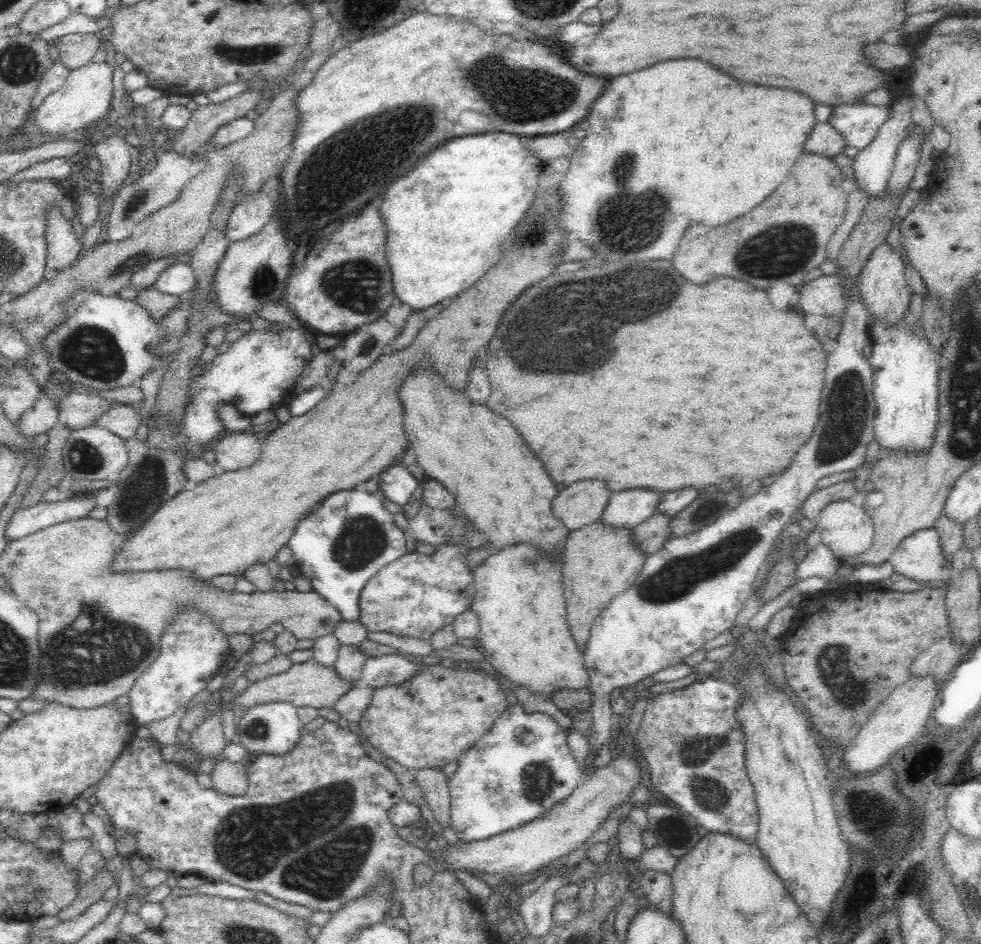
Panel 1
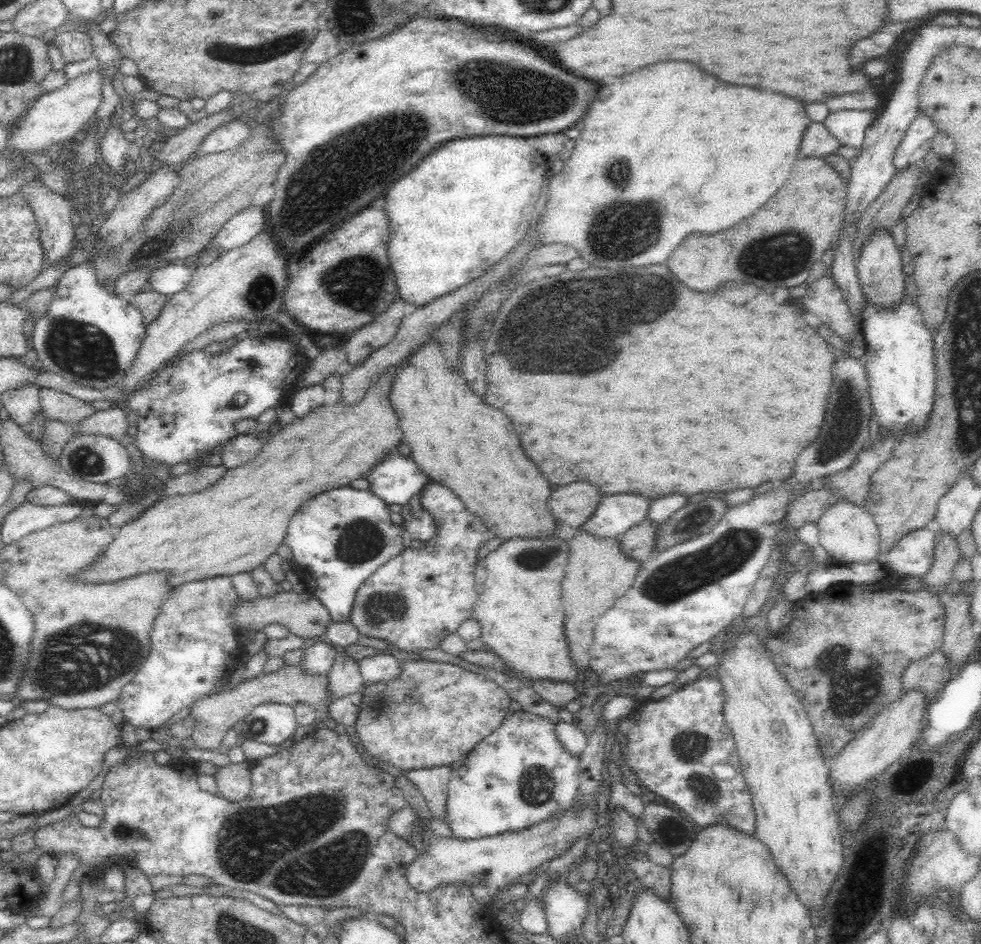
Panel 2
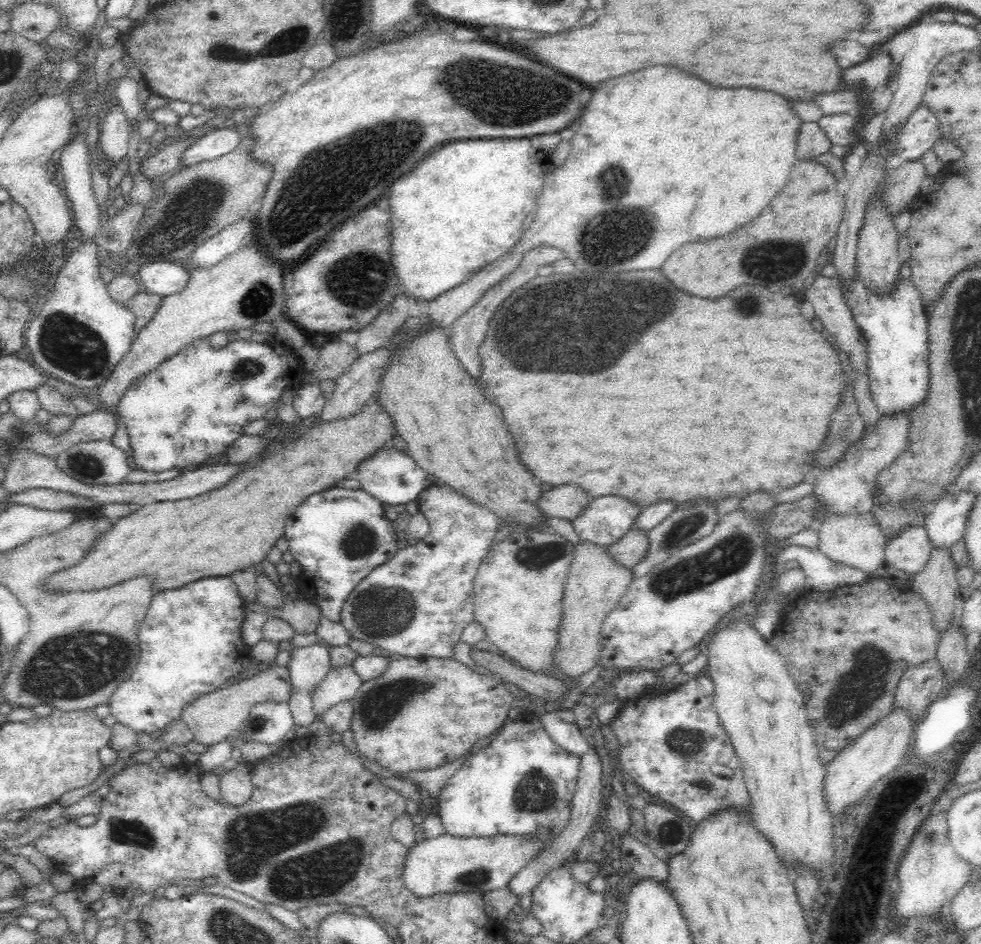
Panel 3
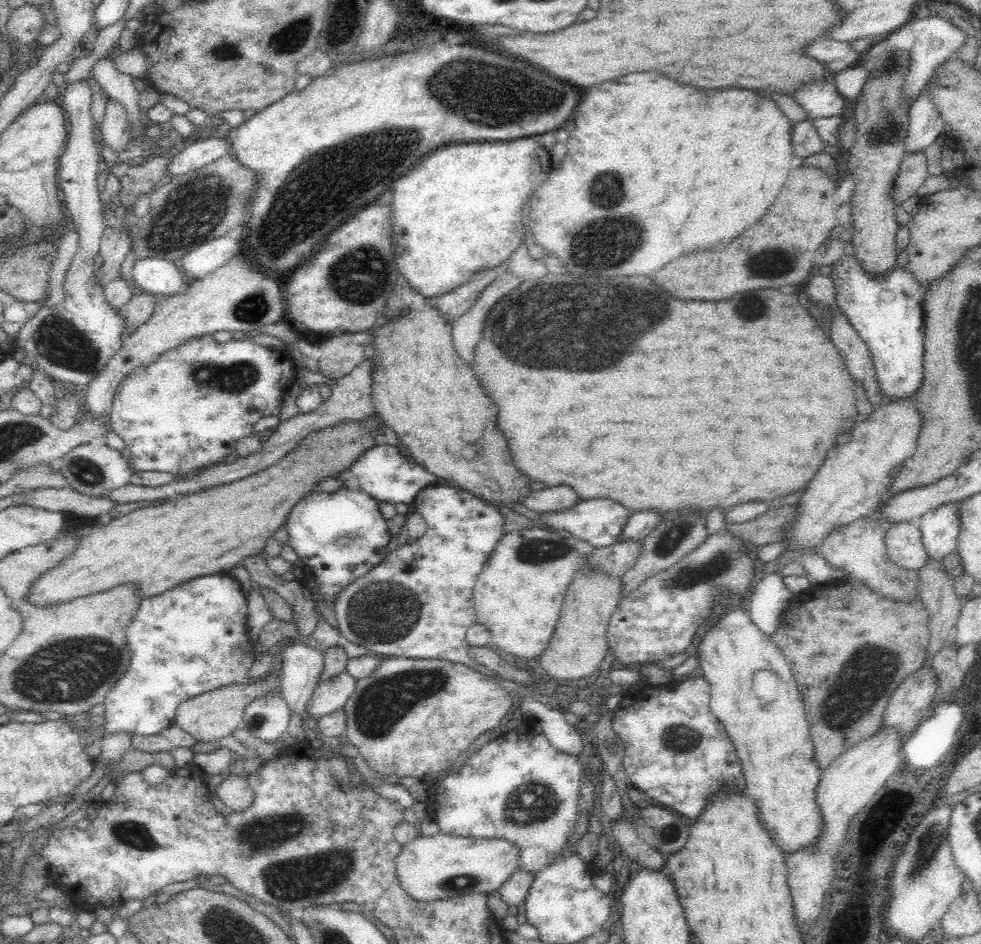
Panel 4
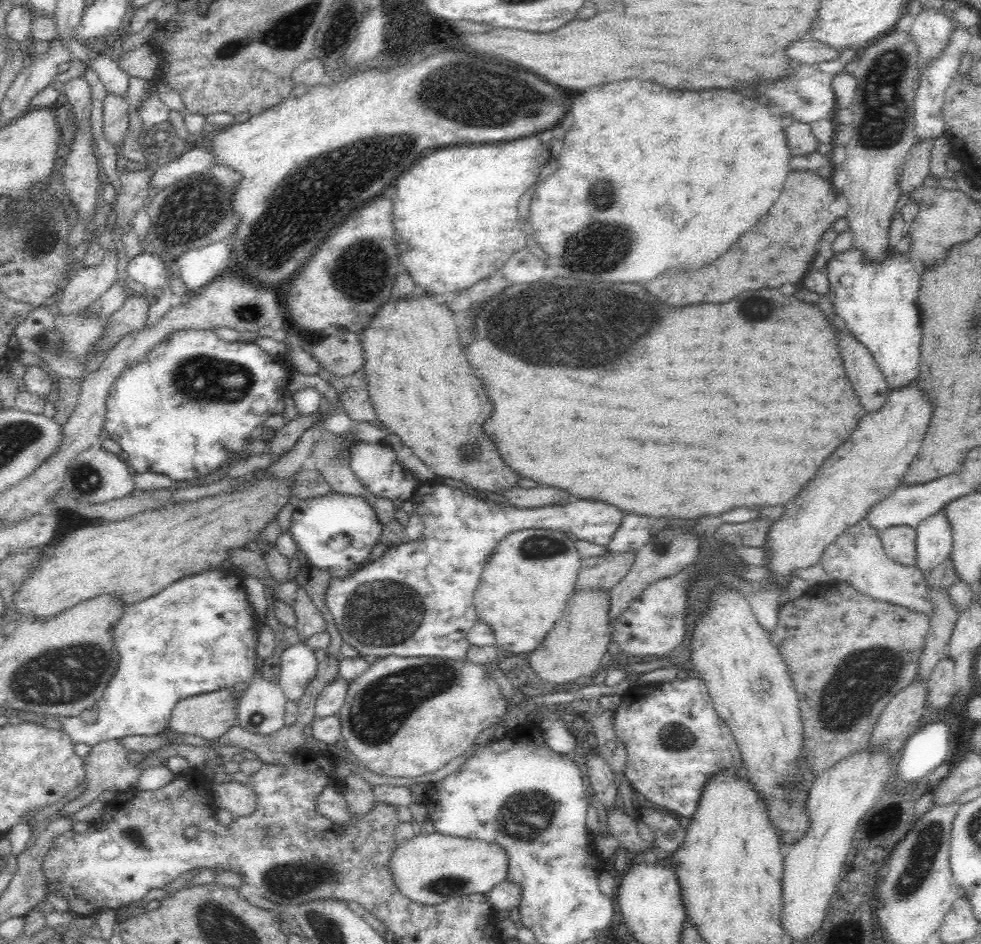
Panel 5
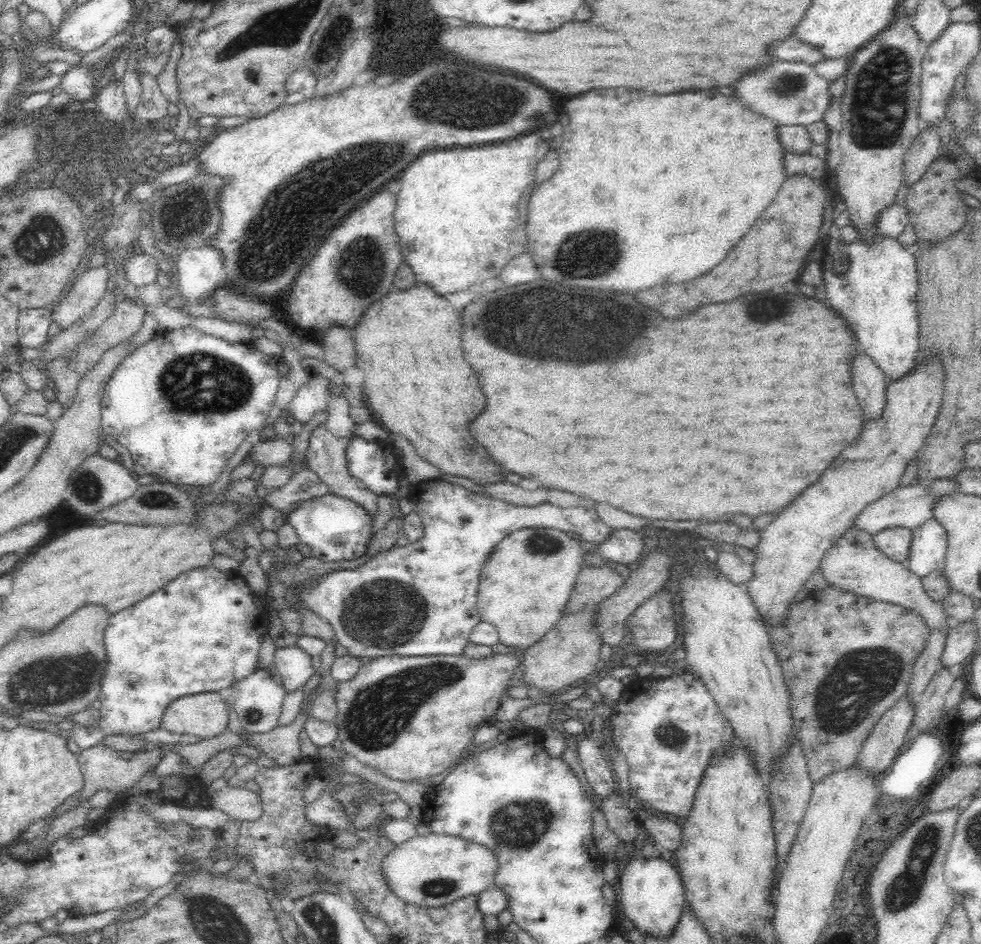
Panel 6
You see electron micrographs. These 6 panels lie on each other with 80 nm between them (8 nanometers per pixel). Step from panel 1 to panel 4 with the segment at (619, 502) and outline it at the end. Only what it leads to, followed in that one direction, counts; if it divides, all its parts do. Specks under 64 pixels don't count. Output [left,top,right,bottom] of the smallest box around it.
[539,498,632,548]

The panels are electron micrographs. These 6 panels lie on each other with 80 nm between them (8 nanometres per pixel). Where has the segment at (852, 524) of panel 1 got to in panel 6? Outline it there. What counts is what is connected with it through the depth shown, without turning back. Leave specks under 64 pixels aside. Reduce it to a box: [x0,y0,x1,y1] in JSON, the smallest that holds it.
[819,526,951,632]

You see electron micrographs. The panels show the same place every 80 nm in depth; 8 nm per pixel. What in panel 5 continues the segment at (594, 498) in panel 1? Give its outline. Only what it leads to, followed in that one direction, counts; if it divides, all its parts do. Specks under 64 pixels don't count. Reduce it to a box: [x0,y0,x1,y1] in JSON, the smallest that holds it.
[503,486,566,508]

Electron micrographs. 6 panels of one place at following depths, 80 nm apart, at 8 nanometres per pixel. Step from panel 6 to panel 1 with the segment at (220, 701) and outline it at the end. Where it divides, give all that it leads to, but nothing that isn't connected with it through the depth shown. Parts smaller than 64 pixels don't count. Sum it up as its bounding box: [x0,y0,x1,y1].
[188,658,356,758]

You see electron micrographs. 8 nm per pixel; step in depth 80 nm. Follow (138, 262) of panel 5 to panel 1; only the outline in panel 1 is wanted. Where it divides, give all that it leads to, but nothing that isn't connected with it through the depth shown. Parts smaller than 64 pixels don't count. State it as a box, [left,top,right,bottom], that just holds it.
[153,263,194,296]

